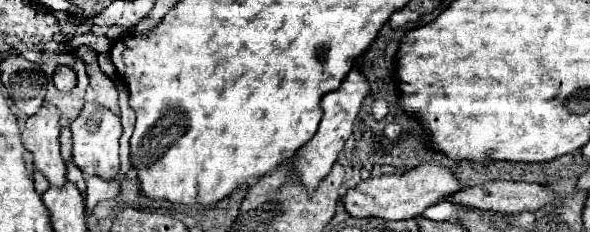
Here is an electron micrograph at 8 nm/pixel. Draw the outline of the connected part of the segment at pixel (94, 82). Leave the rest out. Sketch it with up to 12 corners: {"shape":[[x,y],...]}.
{"shape":[[89,46],[75,50],[87,66],[85,100],[115,110],[121,116],[117,88],[99,70],[97,52]]}

